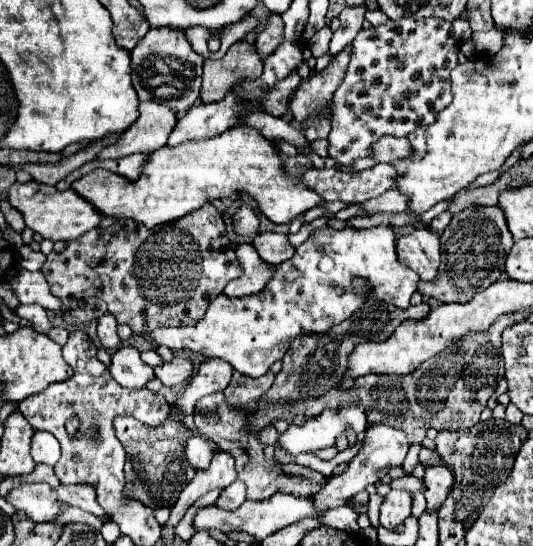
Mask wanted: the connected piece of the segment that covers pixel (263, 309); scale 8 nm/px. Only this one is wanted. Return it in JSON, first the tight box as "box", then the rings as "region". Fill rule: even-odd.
{"box":[151,226,419,378],"region":[[[325,226],[311,232],[311,236],[297,248],[291,260],[275,266],[275,278],[267,284],[265,290],[243,298],[229,298],[221,294],[209,304],[205,318],[199,320],[197,326],[157,328],[151,334],[161,346],[169,346],[171,350],[189,348],[207,358],[219,358],[229,362],[243,376],[259,378],[271,368],[273,362],[283,360],[285,352],[289,350],[289,344],[297,336],[329,332],[335,324],[341,324],[353,312],[357,312],[367,300],[381,300],[381,302],[391,302],[399,308],[407,308],[411,294],[417,290],[417,282],[419,276],[397,260],[395,234],[391,226],[375,226],[367,230],[355,230],[355,228],[335,230],[331,226]],[[353,278],[363,278],[369,290],[365,294],[359,294],[353,286]]]}

